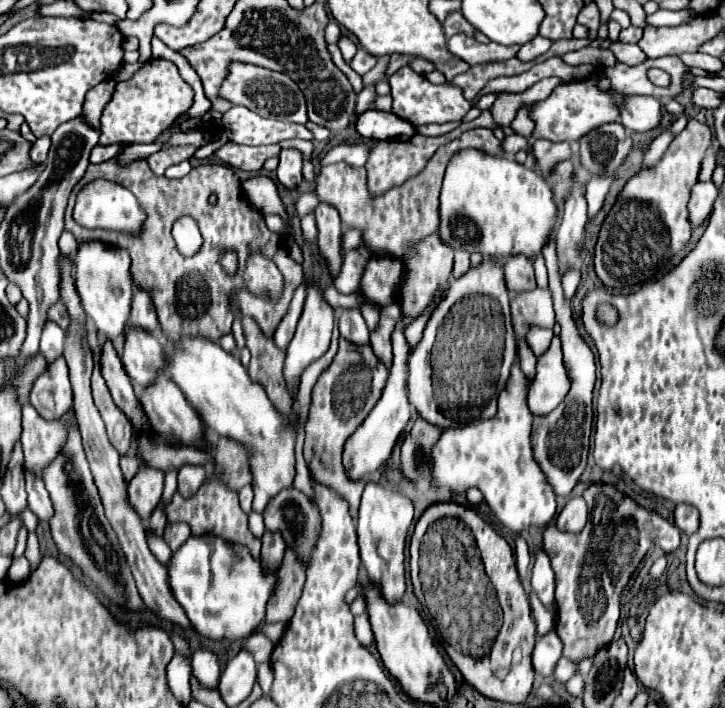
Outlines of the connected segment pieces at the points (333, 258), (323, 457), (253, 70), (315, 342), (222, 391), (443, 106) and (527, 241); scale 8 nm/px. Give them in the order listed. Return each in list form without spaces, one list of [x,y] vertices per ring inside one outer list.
[[[318,203],[316,207],[316,223],[318,223],[318,253],[326,259],[332,275],[340,271],[342,265],[342,227],[338,209],[330,203]]]
[[[340,339],[338,353],[330,367],[318,377],[312,389],[312,405],[306,423],[306,441],[304,441],[304,459],[310,469],[310,475],[316,483],[330,487],[350,505],[352,519],[358,517],[358,505],[362,491],[366,487],[366,479],[350,479],[342,465],[342,449],[346,439],[358,429],[358,425],[368,417],[372,407],[378,403],[382,389],[386,385],[388,371],[374,357],[370,345],[354,345],[350,341]]]
[[[232,63],[230,75],[222,83],[222,97],[234,105],[244,105],[250,111],[258,113],[266,119],[290,121],[290,123],[308,123],[306,115],[306,99],[298,85],[284,73],[276,73],[270,69],[262,69],[246,63]]]
[[[314,285],[308,287],[308,297],[306,297],[306,305],[302,311],[302,317],[298,321],[298,329],[294,333],[294,339],[290,341],[288,349],[286,349],[286,361],[284,361],[284,379],[288,385],[288,391],[292,393],[292,397],[296,399],[298,395],[298,385],[300,385],[300,377],[304,373],[304,369],[318,361],[330,347],[330,337],[332,337],[332,329],[334,329],[334,309],[324,303],[320,289],[316,289]]]
[[[188,339],[168,347],[168,367],[172,381],[184,391],[190,405],[202,417],[208,433],[216,437],[228,437],[248,449],[254,503],[252,509],[262,513],[270,499],[282,489],[290,489],[296,477],[296,435],[298,435],[298,411],[282,415],[268,399],[264,387],[250,379],[248,369],[238,357],[226,353],[220,345],[204,339]]]
[[[402,67],[388,79],[392,87],[392,113],[396,113],[402,119],[408,119],[412,125],[424,125],[424,123],[448,123],[448,121],[460,121],[468,111],[470,103],[460,95],[458,87],[452,87],[450,83],[444,85],[432,85],[426,77],[414,73],[410,67]]]
[[[464,149],[456,153],[446,169],[444,185],[442,185],[442,223],[440,237],[452,249],[464,249],[468,253],[478,251],[484,257],[504,257],[504,255],[526,255],[528,259],[536,259],[542,255],[550,235],[554,233],[558,221],[558,207],[552,197],[552,189],[544,177],[534,173],[532,169],[516,163],[506,157],[484,155],[482,151]]]

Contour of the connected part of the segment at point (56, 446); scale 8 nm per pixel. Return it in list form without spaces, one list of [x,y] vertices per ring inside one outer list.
[[[30,403],[22,407],[21,444],[24,454],[24,467],[36,477],[42,477],[42,469],[50,465],[68,441],[70,423],[76,423],[74,409],[66,411],[60,419],[42,419]]]

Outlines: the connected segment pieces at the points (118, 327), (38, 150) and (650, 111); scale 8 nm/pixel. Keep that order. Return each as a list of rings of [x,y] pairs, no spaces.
[[[88,241],[82,243],[76,257],[76,289],[82,299],[82,307],[88,319],[98,329],[98,335],[102,339],[114,341],[116,337],[122,335],[128,315],[130,315],[130,303],[134,295],[134,285],[132,285],[132,273],[130,273],[130,255],[126,249],[118,249],[108,243],[100,241]]]
[[[38,137],[36,143],[32,143],[30,147],[30,159],[34,163],[44,163],[48,155],[48,147],[50,147],[50,137]]]
[[[652,97],[626,99],[620,113],[620,123],[628,133],[648,133],[660,127],[662,105]]]

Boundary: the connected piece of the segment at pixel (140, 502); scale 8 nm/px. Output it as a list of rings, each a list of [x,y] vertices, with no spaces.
[[[140,469],[128,481],[128,503],[142,519],[142,525],[150,521],[150,515],[162,497],[162,487],[164,473],[158,469]]]

